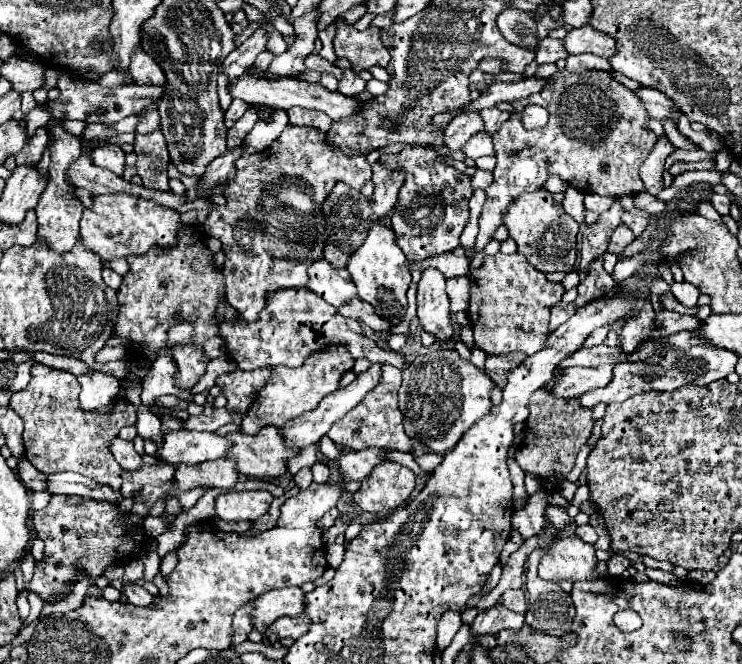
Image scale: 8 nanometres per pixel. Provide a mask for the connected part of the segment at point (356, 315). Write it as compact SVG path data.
M361 298L351 300L351 304L347 304L345 308L341 308L339 312L341 312L345 318L357 320L357 322L359 322L361 326L365 326L367 330L379 332L379 334L383 334L383 336L387 336L389 330L393 328L393 324L391 324L389 320L383 320L381 316L377 316L375 308L373 308L369 302L361 300Z

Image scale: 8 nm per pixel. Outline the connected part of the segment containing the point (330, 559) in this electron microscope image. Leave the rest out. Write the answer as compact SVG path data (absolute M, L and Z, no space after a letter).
M329 544L327 546L327 564L331 566L331 568L337 568L339 566L339 562L343 560L343 550L345 550L345 546L341 546L341 544Z

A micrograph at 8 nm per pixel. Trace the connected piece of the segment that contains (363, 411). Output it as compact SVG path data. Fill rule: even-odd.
M385 364L383 374L381 374L381 382L351 412L347 412L341 420L337 420L331 426L327 436L333 442L355 448L355 450L357 448L369 448L369 446L383 446L389 450L411 452L411 440L403 432L403 414L399 410L399 398L397 398L397 390L401 386L401 370L399 368L391 370L391 368L393 366ZM385 368L389 368L389 372Z

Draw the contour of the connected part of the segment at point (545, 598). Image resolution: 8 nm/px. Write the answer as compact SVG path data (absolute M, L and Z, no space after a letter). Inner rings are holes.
M535 548L527 560L527 582L531 610L525 614L525 622L549 636L563 636L571 630L575 618L575 604L567 592L549 584L537 576L537 566L547 550Z

